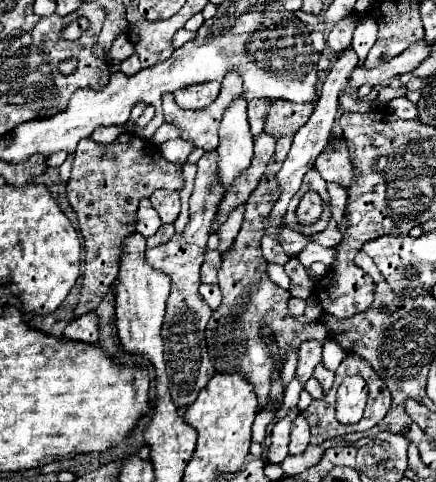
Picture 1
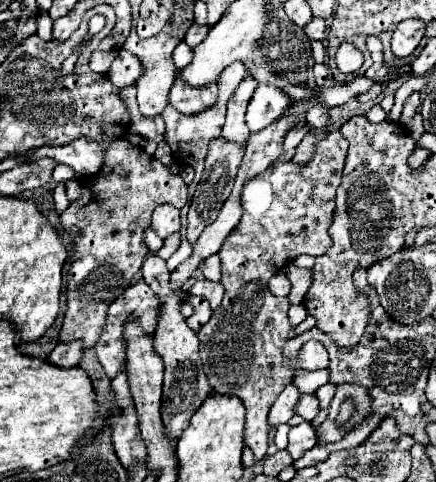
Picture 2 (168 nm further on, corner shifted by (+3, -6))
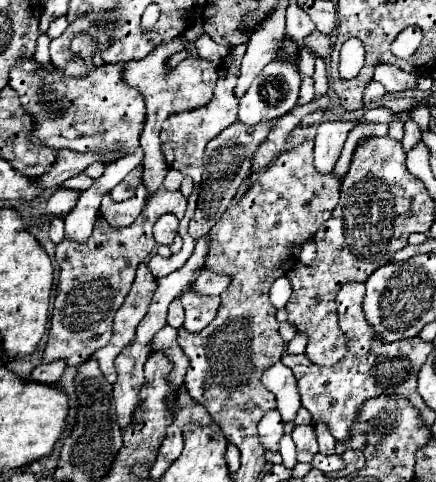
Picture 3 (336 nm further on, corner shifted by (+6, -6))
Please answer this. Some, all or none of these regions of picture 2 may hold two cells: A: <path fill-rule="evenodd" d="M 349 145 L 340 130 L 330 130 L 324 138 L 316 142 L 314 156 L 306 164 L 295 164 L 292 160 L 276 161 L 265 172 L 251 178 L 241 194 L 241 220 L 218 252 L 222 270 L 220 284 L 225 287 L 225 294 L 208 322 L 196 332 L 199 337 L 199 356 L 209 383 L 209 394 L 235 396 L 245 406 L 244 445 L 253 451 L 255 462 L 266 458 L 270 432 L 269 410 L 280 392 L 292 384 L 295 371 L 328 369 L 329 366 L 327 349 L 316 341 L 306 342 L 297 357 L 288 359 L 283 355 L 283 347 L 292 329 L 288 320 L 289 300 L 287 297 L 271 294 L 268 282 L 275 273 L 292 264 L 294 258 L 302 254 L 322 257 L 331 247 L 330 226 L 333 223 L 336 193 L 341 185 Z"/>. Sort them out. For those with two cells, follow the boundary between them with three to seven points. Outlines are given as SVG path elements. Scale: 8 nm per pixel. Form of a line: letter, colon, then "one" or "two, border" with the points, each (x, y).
A: one

